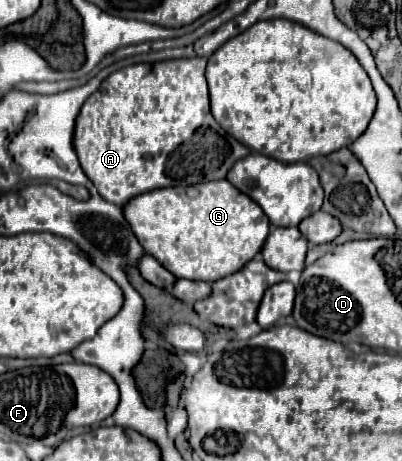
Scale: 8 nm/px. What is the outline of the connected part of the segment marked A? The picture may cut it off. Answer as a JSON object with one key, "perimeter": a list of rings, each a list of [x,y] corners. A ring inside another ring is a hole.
{"perimeter":[[[172,59],[172,61],[158,61],[158,63],[138,63],[138,65],[128,65],[128,67],[122,67],[114,73],[110,73],[102,85],[98,87],[98,91],[94,91],[86,103],[82,105],[78,117],[76,117],[76,127],[74,127],[74,137],[72,137],[72,145],[74,145],[74,151],[80,159],[80,165],[84,169],[84,173],[92,179],[92,183],[96,185],[98,193],[122,207],[126,201],[130,201],[132,197],[140,195],[140,193],[146,193],[146,191],[154,191],[154,189],[160,189],[160,187],[176,187],[176,185],[182,185],[182,187],[188,187],[188,185],[196,185],[196,183],[206,183],[206,181],[216,181],[216,179],[224,179],[226,173],[230,171],[230,167],[246,157],[250,153],[250,149],[242,143],[238,143],[236,139],[232,139],[212,117],[210,113],[210,103],[208,103],[208,85],[206,85],[206,77],[204,77],[204,69],[206,69],[206,59]],[[144,155],[152,155],[152,161],[144,161]]]}

